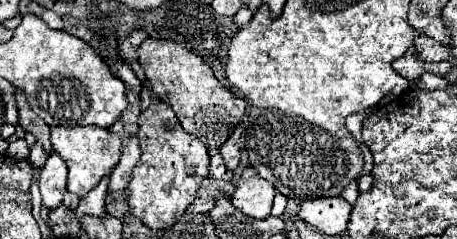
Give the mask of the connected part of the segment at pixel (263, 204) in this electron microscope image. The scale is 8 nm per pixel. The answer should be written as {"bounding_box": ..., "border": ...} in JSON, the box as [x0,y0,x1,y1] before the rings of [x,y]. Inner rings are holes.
{"bounding_box":[231,166,275,218],"border":[[[247,166],[241,172],[237,188],[231,196],[231,204],[251,218],[267,218],[271,212],[271,202],[275,196],[275,188],[263,180],[253,166]]]}

